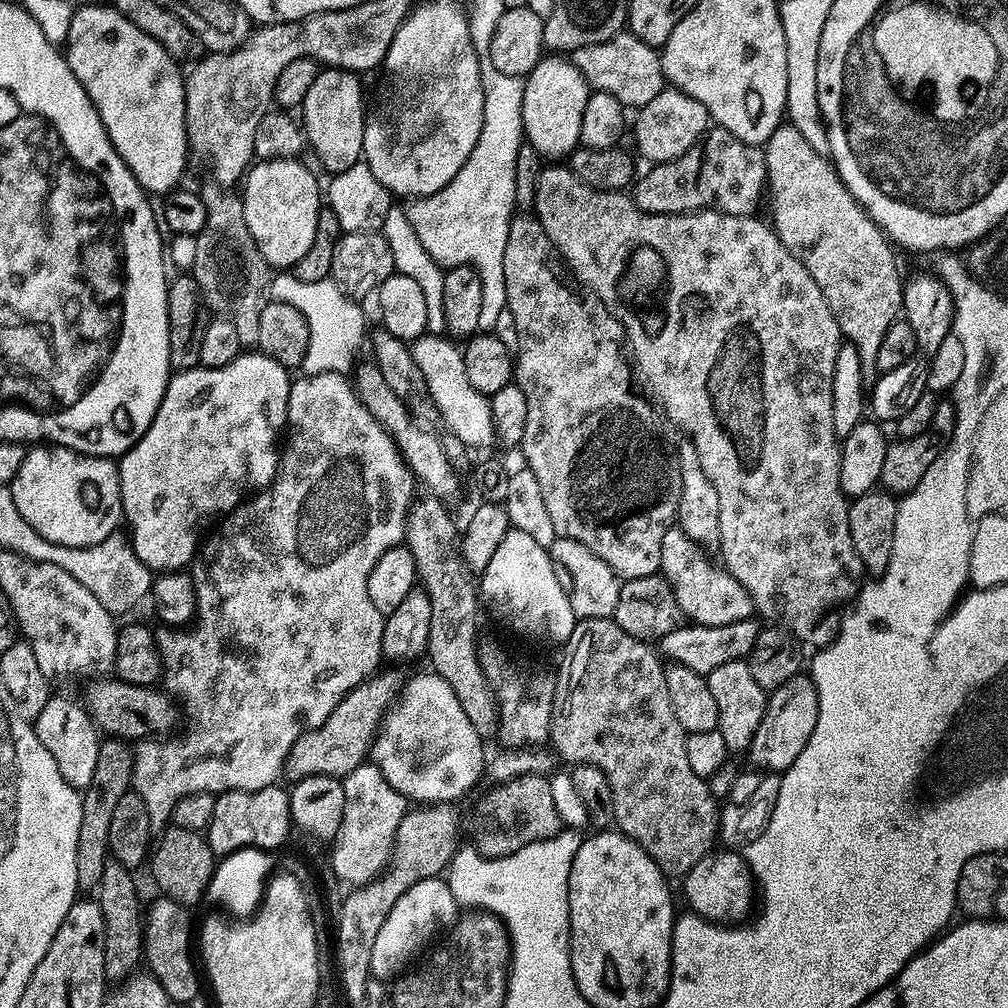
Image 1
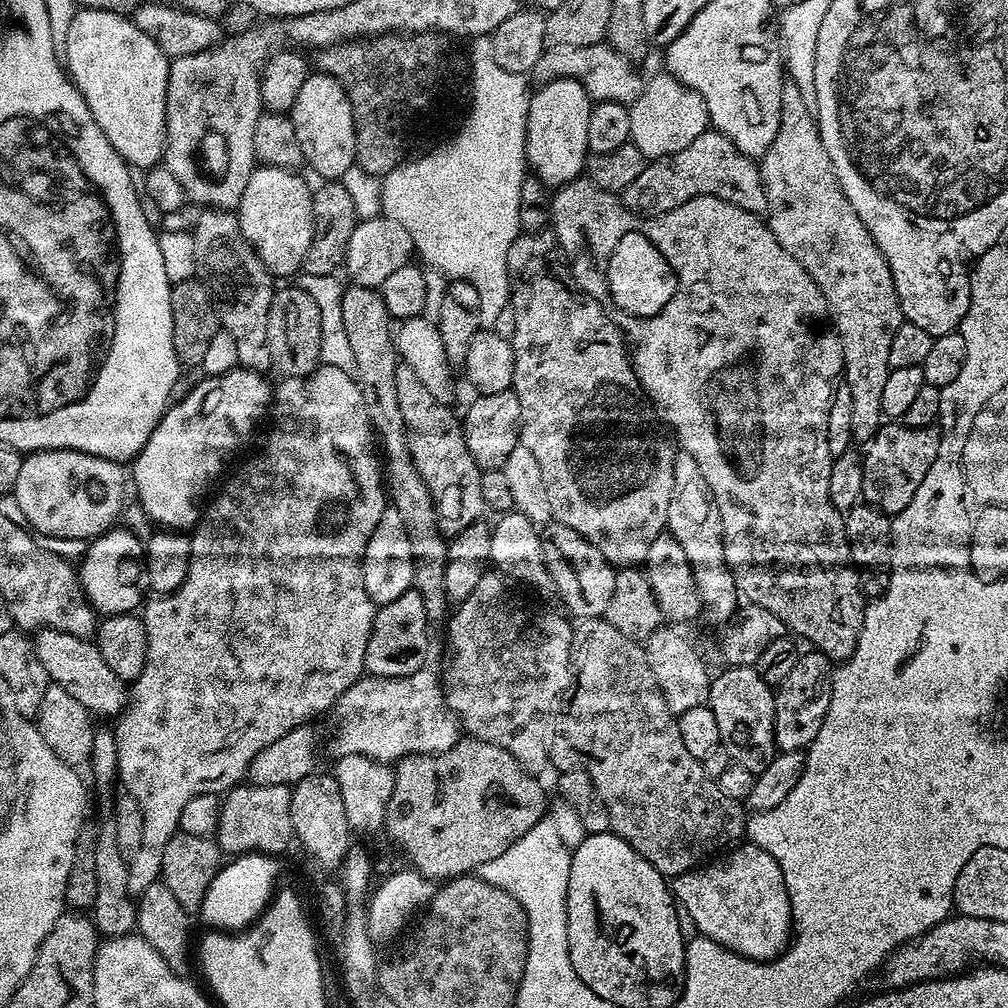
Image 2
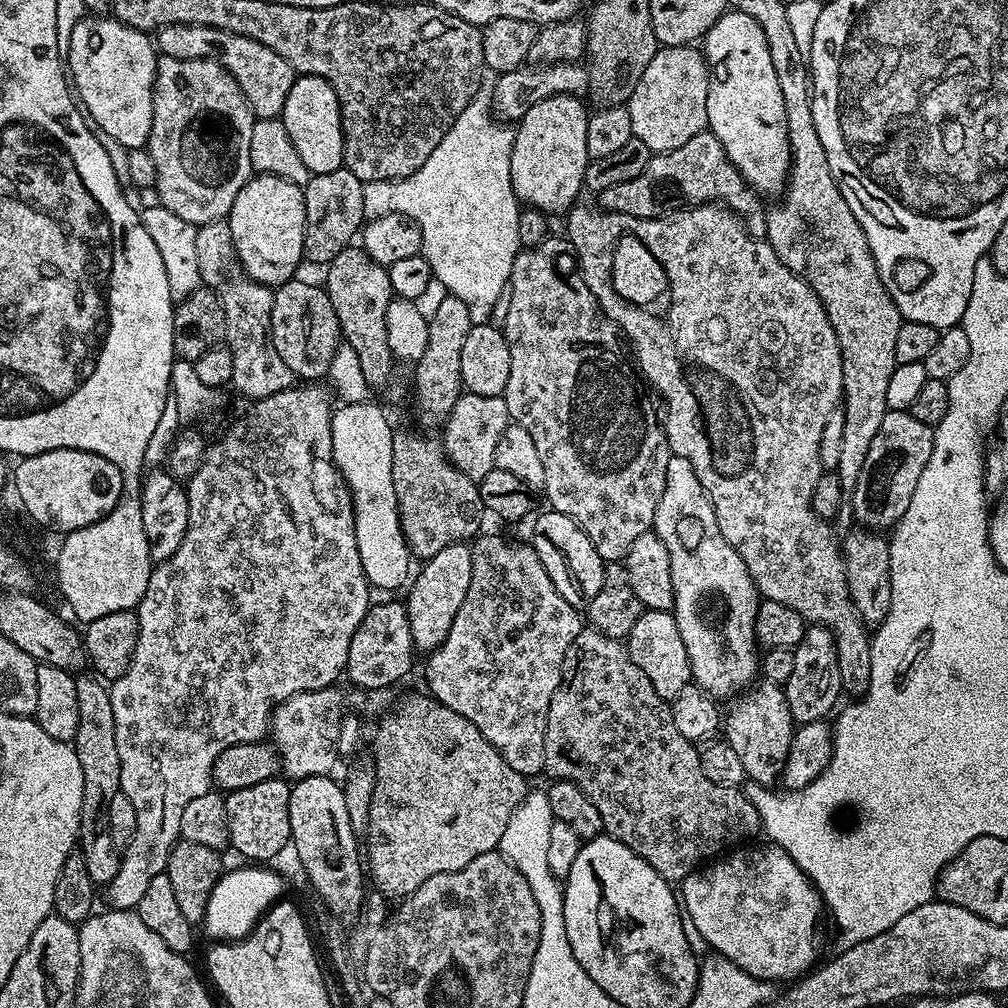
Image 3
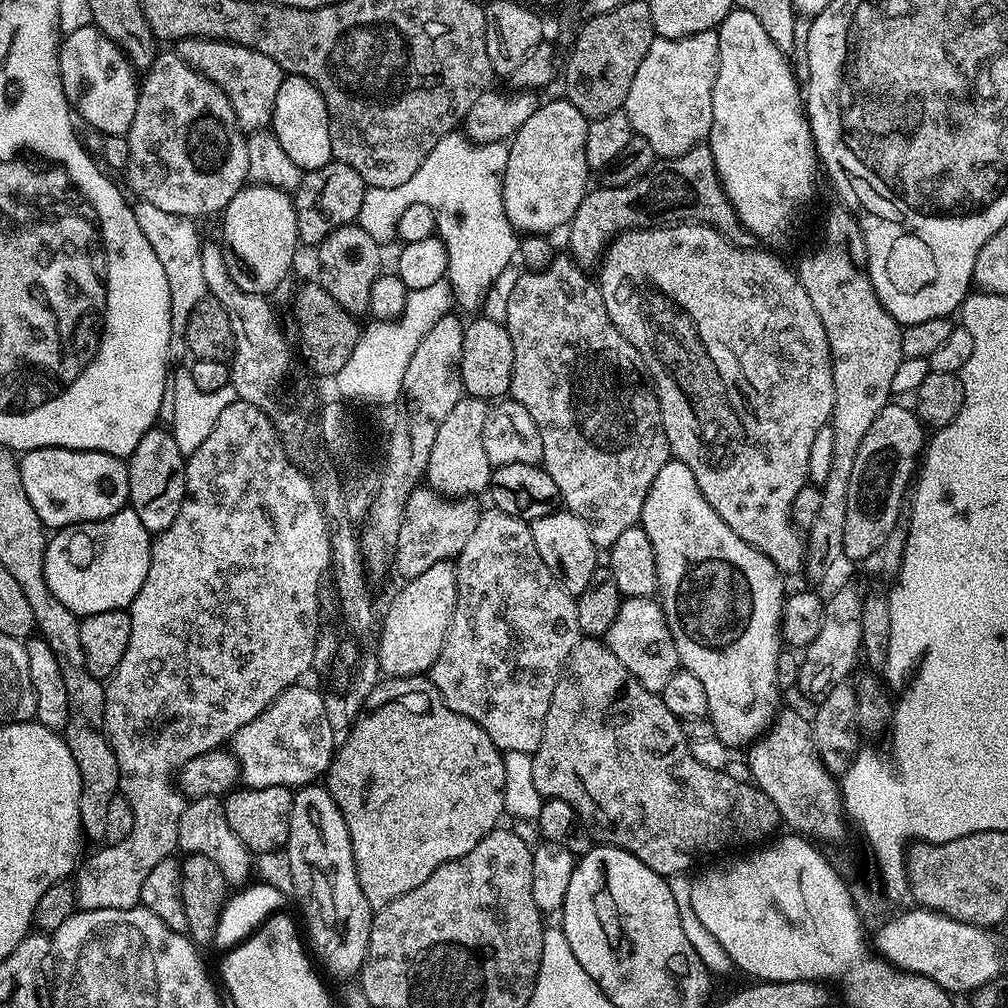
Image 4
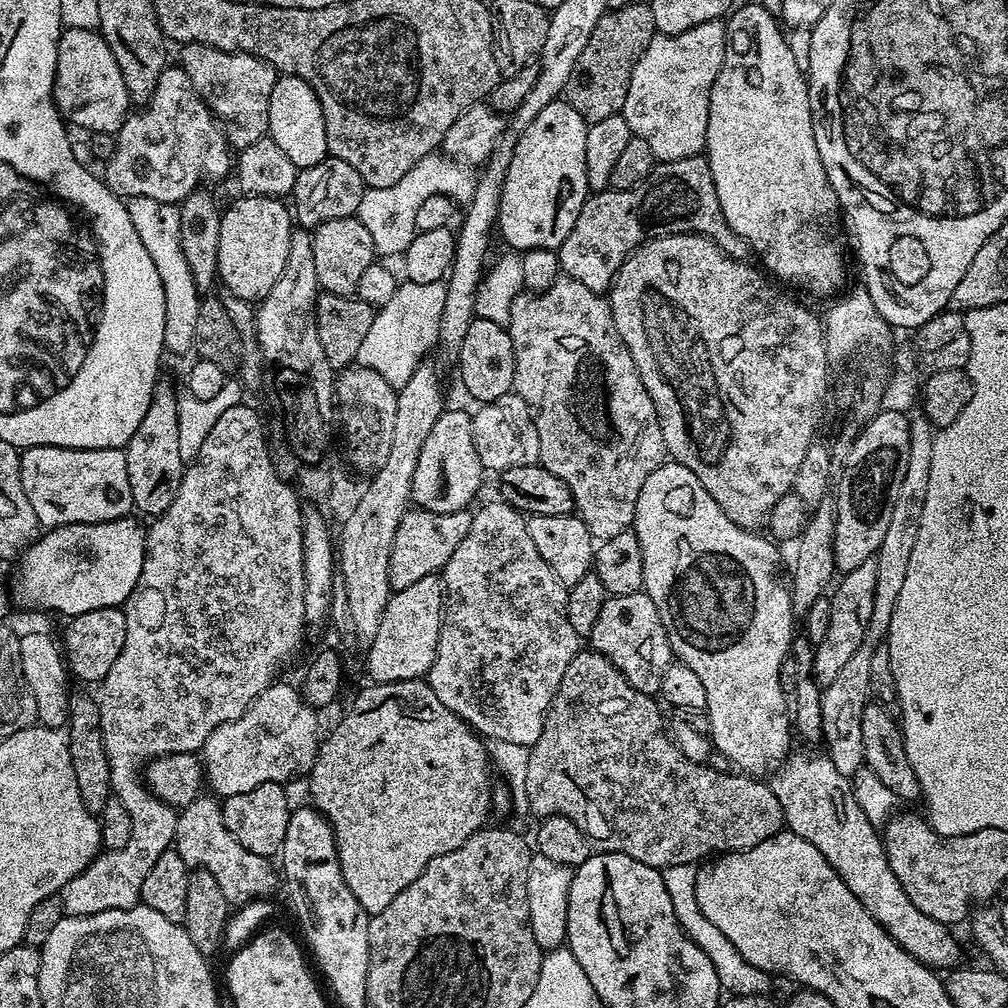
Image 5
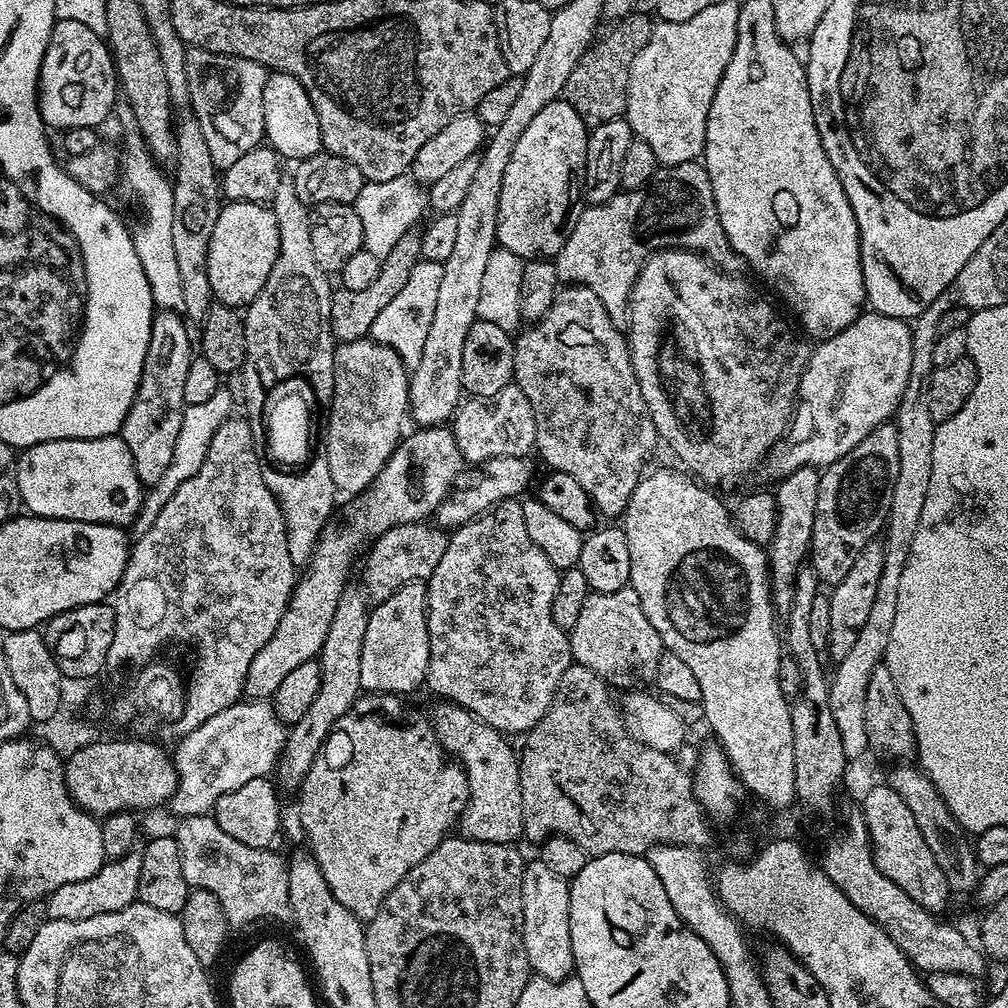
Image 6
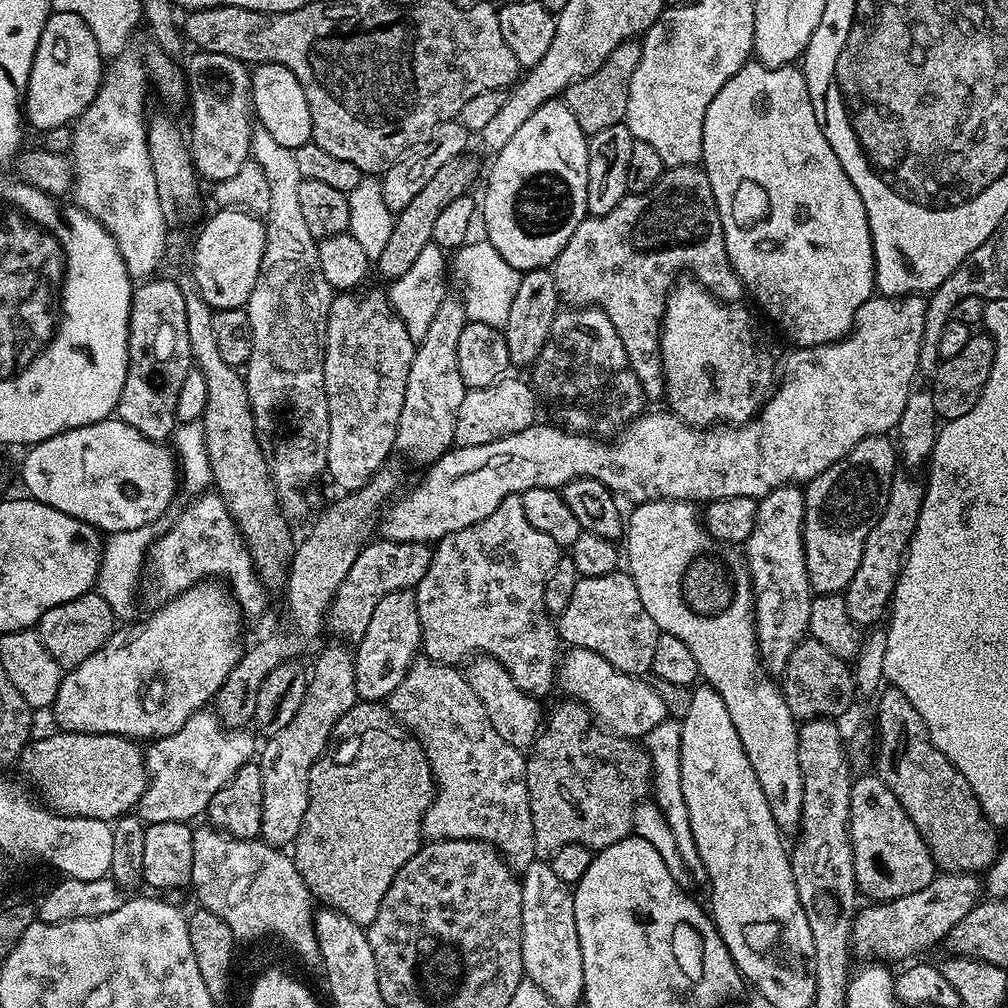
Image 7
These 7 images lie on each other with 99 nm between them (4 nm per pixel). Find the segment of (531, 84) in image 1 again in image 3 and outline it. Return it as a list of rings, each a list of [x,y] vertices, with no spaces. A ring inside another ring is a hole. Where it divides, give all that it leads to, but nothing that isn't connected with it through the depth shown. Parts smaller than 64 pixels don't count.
[[[575,96],[546,98],[546,102],[530,106],[530,110],[526,110],[524,117],[515,125],[516,137],[510,154],[510,182],[521,205],[536,208],[545,214],[553,214],[552,212],[564,214],[577,203],[575,200],[579,198],[584,188],[584,175],[589,161],[586,150],[586,122],[590,112],[589,109],[584,109],[584,103],[583,99]]]

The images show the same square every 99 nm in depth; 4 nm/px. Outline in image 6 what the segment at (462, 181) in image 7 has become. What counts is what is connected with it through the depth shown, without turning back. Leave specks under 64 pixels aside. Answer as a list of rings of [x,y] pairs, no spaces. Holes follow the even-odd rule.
[[[413,230],[402,234],[398,238],[398,243],[394,245],[394,250],[390,250],[388,256],[383,257],[380,262],[378,278],[366,286],[366,290],[350,292],[347,290],[336,290],[332,294],[332,334],[337,341],[363,339],[372,329],[372,323],[390,306],[390,298],[406,286],[406,281],[410,278],[410,270],[418,266],[422,259],[423,235],[419,231]]]

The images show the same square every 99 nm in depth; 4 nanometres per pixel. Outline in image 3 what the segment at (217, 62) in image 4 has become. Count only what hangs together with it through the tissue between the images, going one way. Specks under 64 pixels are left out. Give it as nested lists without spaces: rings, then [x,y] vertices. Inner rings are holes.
[[[171,24],[155,33],[154,44],[161,53],[183,60],[217,60],[236,79],[242,94],[246,94],[253,117],[262,120],[275,120],[283,113],[290,86],[294,86],[298,75],[290,62],[282,58],[282,54],[274,54],[274,50],[262,46],[262,42],[254,42],[254,38],[242,38],[242,34],[214,30],[214,26]]]

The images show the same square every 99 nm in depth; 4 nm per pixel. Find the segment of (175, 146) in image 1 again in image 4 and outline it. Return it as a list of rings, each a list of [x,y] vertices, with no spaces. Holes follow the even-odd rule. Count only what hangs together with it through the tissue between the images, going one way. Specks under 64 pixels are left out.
[[[89,26],[82,30],[74,30],[63,37],[60,46],[60,77],[64,93],[75,115],[80,116],[92,128],[97,128],[104,136],[122,136],[128,133],[134,122],[134,110],[138,106],[138,76],[135,76],[134,65],[125,56],[113,40],[106,38],[100,29]]]

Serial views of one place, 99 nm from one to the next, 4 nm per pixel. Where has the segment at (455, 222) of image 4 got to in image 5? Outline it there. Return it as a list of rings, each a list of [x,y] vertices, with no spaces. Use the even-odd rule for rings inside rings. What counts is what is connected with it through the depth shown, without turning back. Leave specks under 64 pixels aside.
[[[433,154],[419,160],[410,170],[410,174],[394,182],[394,186],[365,187],[356,217],[362,222],[362,226],[366,226],[370,238],[374,238],[377,253],[381,257],[399,257],[407,250],[408,245],[412,243],[412,237],[417,233],[418,206],[422,206],[426,198],[443,194],[457,201],[460,199],[460,202],[467,201],[472,195],[474,183],[473,177],[471,175],[468,177],[467,171],[469,172],[469,169],[461,166],[457,161],[443,154]]]

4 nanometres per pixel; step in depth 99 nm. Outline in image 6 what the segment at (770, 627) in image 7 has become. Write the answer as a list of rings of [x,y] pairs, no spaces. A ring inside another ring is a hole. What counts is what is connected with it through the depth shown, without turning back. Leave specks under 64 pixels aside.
[[[799,468],[783,477],[774,488],[776,497],[776,529],[766,546],[768,575],[772,585],[772,606],[777,613],[787,614],[794,606],[795,586],[812,551],[814,518],[818,510],[818,486],[821,469]]]

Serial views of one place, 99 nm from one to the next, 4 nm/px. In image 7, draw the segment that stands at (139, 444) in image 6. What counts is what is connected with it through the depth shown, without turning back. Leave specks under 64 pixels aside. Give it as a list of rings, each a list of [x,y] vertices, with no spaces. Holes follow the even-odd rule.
[[[148,278],[132,294],[132,309],[128,323],[128,369],[122,394],[118,398],[115,415],[126,426],[134,426],[138,434],[147,440],[164,442],[173,435],[178,425],[175,411],[178,405],[178,392],[188,371],[194,367],[190,350],[190,334],[186,330],[186,302],[179,283],[172,280]]]

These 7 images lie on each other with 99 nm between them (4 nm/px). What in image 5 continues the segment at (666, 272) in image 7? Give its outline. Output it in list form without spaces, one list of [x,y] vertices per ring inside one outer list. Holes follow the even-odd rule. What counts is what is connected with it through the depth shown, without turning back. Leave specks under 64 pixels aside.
[[[704,154],[657,163],[648,177],[630,190],[592,192],[584,201],[582,210],[578,210],[574,230],[566,234],[566,242],[562,242],[559,246],[560,270],[563,275],[582,282],[582,286],[604,294],[611,289],[612,281],[616,279],[625,260],[637,248],[647,244],[649,240],[687,232],[693,232],[695,236],[704,236],[724,255],[735,260],[747,261],[753,255],[752,247],[746,242],[746,238],[734,234],[734,230],[730,230],[726,222],[726,214],[722,214],[722,206],[718,202],[718,190],[710,174],[707,155]]]

